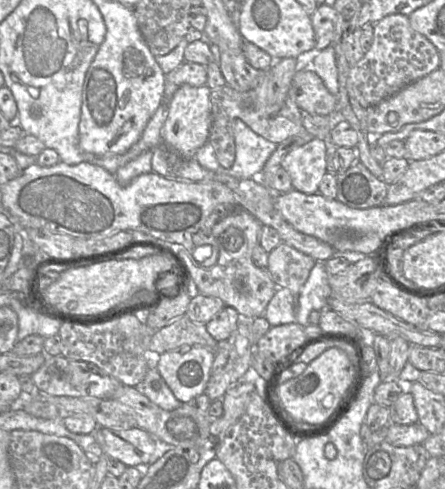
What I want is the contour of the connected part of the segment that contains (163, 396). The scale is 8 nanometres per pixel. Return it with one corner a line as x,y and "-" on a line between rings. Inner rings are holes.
148,350
148,371
143,381
135,388
147,396
160,408
171,411
183,405
172,393
157,370
159,355
151,354

